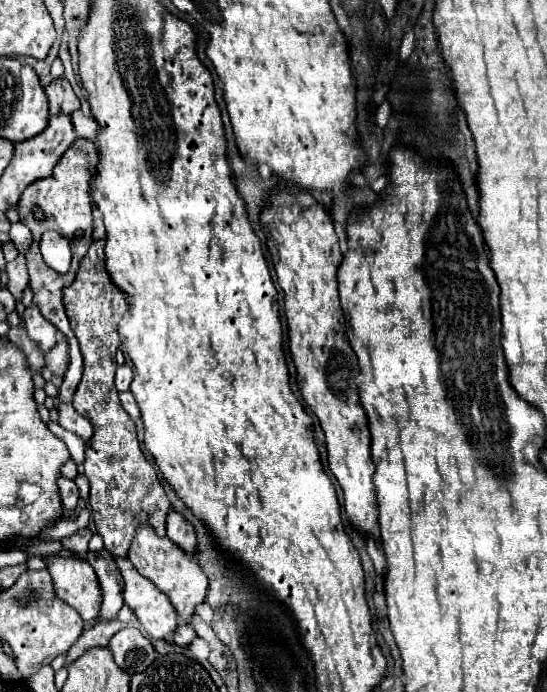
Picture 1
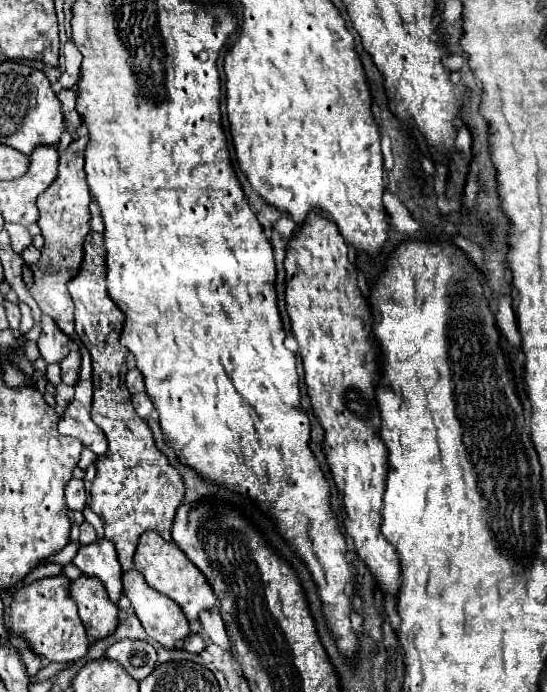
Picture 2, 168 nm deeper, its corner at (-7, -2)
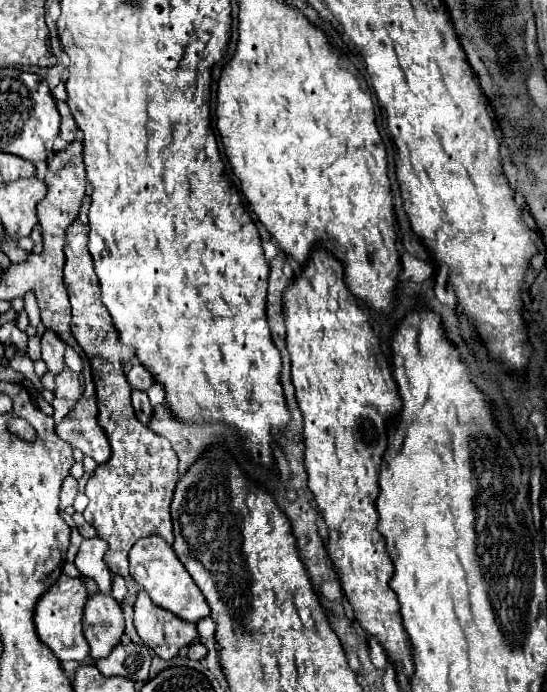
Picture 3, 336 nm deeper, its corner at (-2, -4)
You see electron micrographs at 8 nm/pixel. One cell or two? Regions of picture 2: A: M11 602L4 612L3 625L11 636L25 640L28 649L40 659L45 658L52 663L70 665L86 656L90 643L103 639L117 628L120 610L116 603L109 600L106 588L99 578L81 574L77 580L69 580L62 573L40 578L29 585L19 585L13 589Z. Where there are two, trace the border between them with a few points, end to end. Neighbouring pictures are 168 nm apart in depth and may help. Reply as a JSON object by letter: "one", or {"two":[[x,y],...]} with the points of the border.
{"A":{"two":[[72,581],[69,584],[69,594],[75,602],[79,619],[90,642]]}}

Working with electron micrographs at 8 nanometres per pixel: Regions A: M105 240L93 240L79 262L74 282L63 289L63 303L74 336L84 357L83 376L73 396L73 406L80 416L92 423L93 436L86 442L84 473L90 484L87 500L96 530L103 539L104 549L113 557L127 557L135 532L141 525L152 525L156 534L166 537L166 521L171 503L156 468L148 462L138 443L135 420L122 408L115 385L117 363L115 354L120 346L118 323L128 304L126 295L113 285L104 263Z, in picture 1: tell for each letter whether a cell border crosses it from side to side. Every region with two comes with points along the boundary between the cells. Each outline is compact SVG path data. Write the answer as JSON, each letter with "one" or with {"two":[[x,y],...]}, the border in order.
{"A":"one"}

